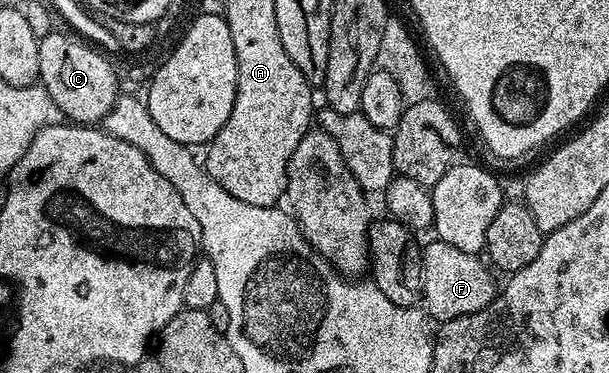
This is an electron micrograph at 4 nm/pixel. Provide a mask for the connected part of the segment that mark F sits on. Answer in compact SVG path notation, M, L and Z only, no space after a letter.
M431 240L423 250L421 306L423 302L422 309L426 317L436 318L436 323L442 324L487 309L495 301L497 293L494 276L496 277L480 255L461 252L461 248L453 248L444 242Z

